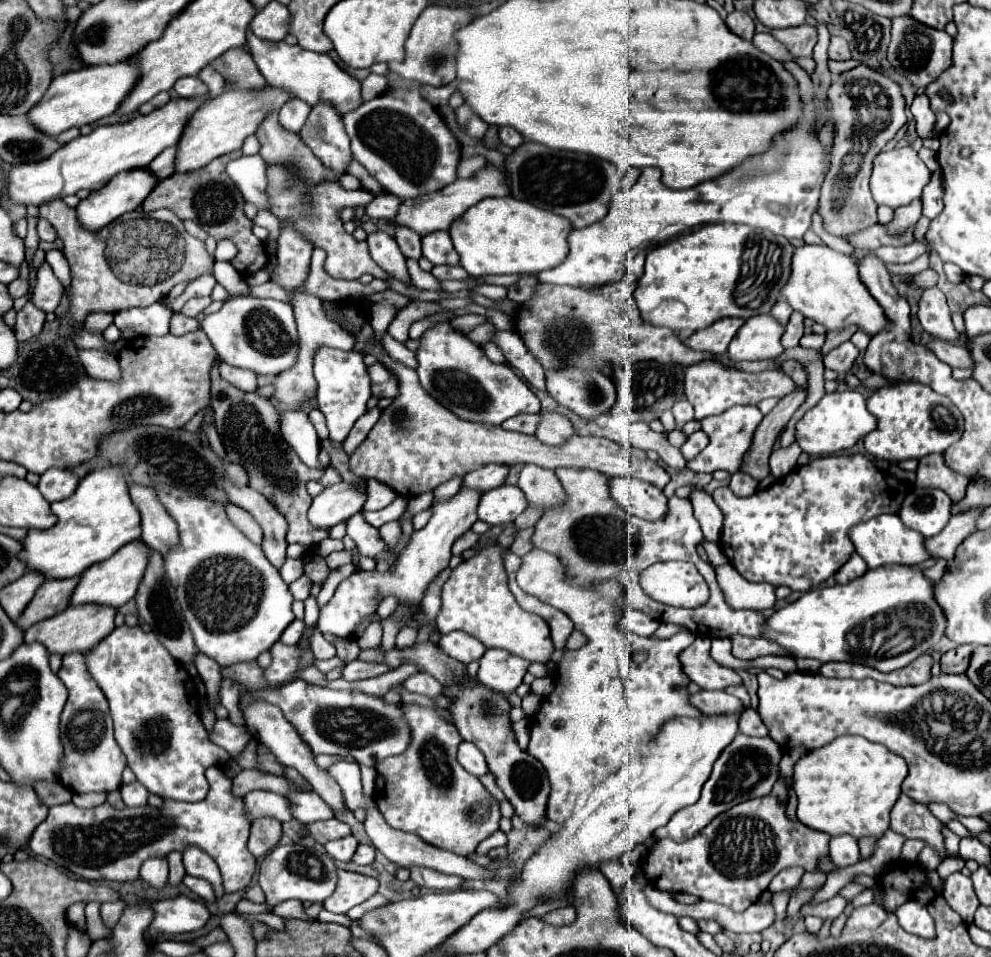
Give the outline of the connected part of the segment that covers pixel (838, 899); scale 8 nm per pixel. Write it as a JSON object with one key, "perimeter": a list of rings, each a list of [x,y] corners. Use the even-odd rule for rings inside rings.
{"perimeter":[[[838,894],[838,896],[830,898],[828,902],[822,902],[822,904],[818,904],[818,906],[802,906],[800,916],[812,914],[812,916],[820,916],[820,918],[830,918],[830,920],[834,920],[834,918],[838,918],[838,916],[844,912],[844,908],[846,908],[848,904],[850,904],[850,902]]]}

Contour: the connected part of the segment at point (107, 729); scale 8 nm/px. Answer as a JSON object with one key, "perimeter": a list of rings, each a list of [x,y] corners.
{"perimeter":[[[66,654],[62,658],[58,678],[68,688],[68,700],[60,722],[60,738],[66,748],[66,770],[62,772],[62,784],[72,792],[110,792],[120,788],[126,756],[114,742],[108,700],[96,680],[90,676],[84,654]]]}

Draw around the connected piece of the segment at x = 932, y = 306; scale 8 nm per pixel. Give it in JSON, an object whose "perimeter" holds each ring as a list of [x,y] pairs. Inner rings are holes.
{"perimeter":[[[932,286],[932,288],[924,290],[924,294],[920,298],[918,320],[920,320],[920,324],[926,332],[930,332],[932,336],[936,336],[940,340],[956,342],[960,338],[960,332],[952,324],[946,298],[938,290],[938,286]]]}

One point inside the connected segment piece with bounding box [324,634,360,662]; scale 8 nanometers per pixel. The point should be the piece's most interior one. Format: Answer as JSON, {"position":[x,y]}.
{"position":[348,650]}

